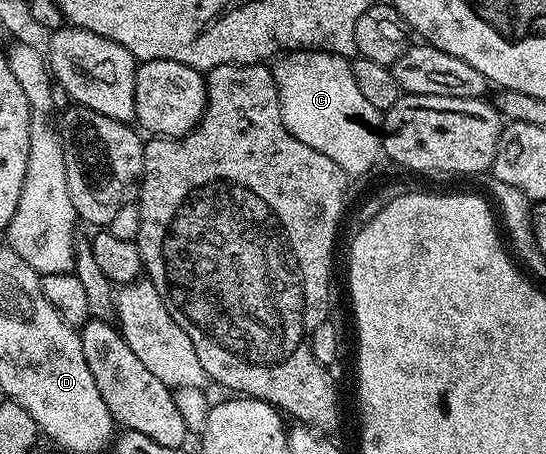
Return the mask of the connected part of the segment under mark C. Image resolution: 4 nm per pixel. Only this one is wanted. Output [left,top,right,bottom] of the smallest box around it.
[271,51,382,177]

